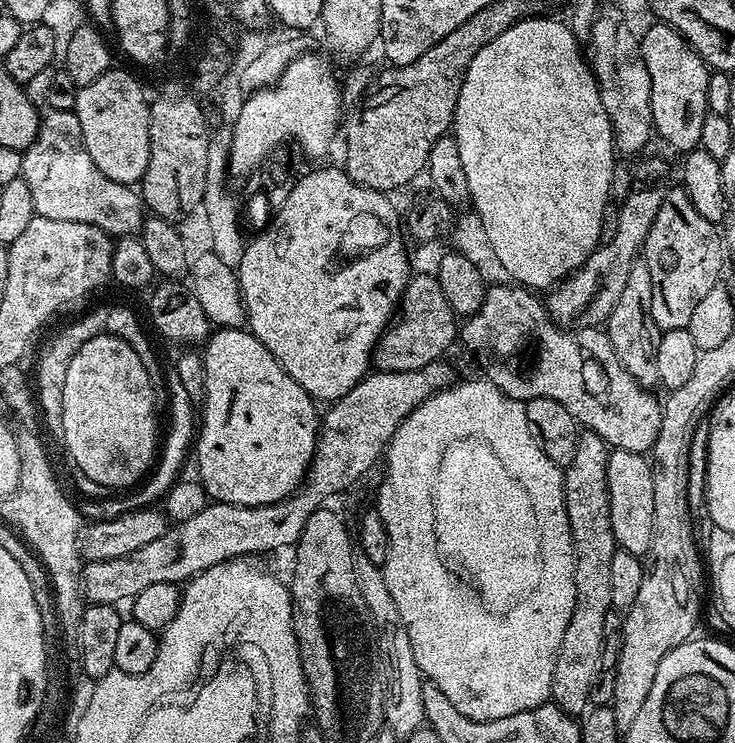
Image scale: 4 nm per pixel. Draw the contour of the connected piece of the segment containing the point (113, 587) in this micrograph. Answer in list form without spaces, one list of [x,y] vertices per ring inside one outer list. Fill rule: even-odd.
[[[438,359],[432,364],[422,366],[422,370],[413,372],[373,371],[365,376],[354,386],[354,390],[347,392],[341,400],[335,401],[329,407],[332,409],[325,416],[323,413],[312,465],[308,468],[308,475],[305,476],[304,483],[296,489],[293,495],[273,504],[254,506],[253,508],[210,502],[202,511],[194,514],[194,518],[186,518],[173,523],[164,535],[154,542],[142,546],[137,552],[102,562],[85,563],[82,568],[83,599],[93,604],[115,605],[122,598],[134,599],[138,594],[142,594],[142,590],[146,590],[150,586],[158,586],[158,582],[183,585],[193,576],[199,576],[208,568],[225,564],[227,560],[252,558],[260,554],[256,552],[276,552],[279,548],[291,549],[300,541],[300,535],[306,526],[306,518],[310,518],[310,514],[314,514],[314,510],[327,505],[331,501],[328,500],[331,496],[336,496],[339,492],[346,491],[351,484],[358,483],[375,464],[377,467],[378,461],[385,455],[388,443],[392,441],[392,435],[396,433],[400,423],[432,393],[452,387],[454,383],[452,368],[444,363],[443,359]]]

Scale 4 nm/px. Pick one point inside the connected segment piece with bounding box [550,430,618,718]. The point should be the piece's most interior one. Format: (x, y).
(585, 488)

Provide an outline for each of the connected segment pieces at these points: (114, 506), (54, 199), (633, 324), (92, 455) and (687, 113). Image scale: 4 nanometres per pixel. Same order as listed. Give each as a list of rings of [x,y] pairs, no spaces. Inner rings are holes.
[[[174,366],[165,369],[165,385],[166,393],[168,392],[168,406],[170,408],[170,428],[166,436],[166,440],[162,442],[162,447],[155,463],[153,472],[149,475],[150,480],[138,491],[124,496],[122,498],[110,498],[108,500],[90,500],[88,502],[80,502],[79,510],[81,517],[95,522],[98,520],[109,520],[110,518],[121,516],[123,513],[141,511],[142,509],[151,507],[152,502],[156,503],[169,491],[179,477],[179,470],[186,458],[186,454],[190,452],[196,433],[196,416],[194,405],[189,398],[186,390],[183,389],[181,379],[178,378],[178,372]]]
[[[49,111],[47,115],[41,119],[34,142],[22,156],[22,178],[26,186],[30,186],[36,215],[93,224],[113,238],[139,233],[146,219],[139,191],[106,178],[106,174],[94,166],[94,158],[90,158],[86,150],[82,126],[78,126],[75,111]]]
[[[642,258],[636,259],[630,266],[630,279],[618,297],[618,306],[614,306],[606,321],[606,331],[614,346],[614,354],[618,362],[634,377],[643,388],[655,389],[660,383],[658,378],[658,329],[652,323],[650,306],[654,298],[654,282],[650,282],[650,266]]]
[[[95,336],[90,338],[90,342],[86,342],[86,346],[82,346],[82,350],[78,350],[78,354],[74,354],[74,358],[70,358],[70,370],[66,373],[66,386],[63,387],[62,395],[62,444],[65,449],[68,447],[68,452],[77,465],[72,464],[78,469],[81,477],[84,475],[86,479],[93,480],[104,488],[124,488],[127,484],[134,483],[144,471],[143,476],[153,467],[154,457],[158,452],[158,438],[156,442],[156,408],[152,405],[152,395],[154,389],[146,374],[146,366],[142,366],[142,358],[138,358],[138,354],[134,354],[132,347],[122,338]]]
[[[659,22],[653,23],[653,28],[648,28],[639,37],[640,49],[642,50],[642,58],[646,62],[646,70],[650,70],[650,110],[652,111],[652,127],[655,135],[660,136],[669,144],[672,148],[677,148],[680,154],[691,152],[693,148],[700,147],[700,139],[702,138],[702,122],[706,118],[706,114],[709,112],[708,103],[706,102],[706,82],[708,81],[709,67],[704,63],[704,59],[689,46],[688,41],[685,40],[684,35],[681,32],[674,31],[668,24],[661,24]]]

